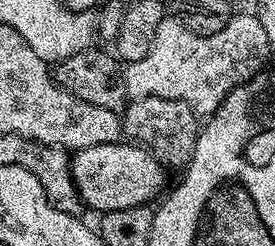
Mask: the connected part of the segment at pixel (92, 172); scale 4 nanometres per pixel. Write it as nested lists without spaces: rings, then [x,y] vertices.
[[[132,142],[87,146],[76,149],[71,156],[71,175],[76,195],[87,207],[94,208],[97,214],[127,210],[131,206],[156,201],[166,191],[165,172],[166,165],[148,148]]]

